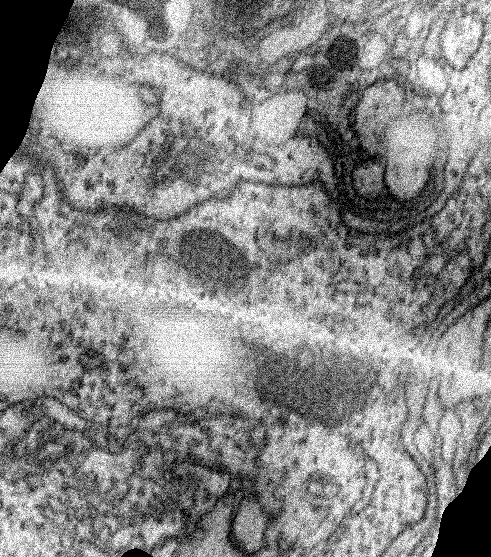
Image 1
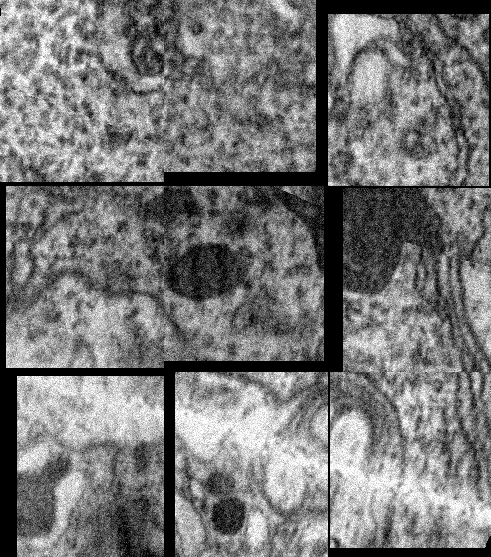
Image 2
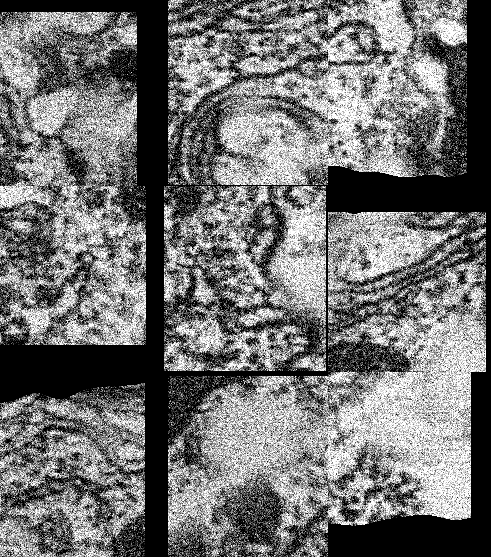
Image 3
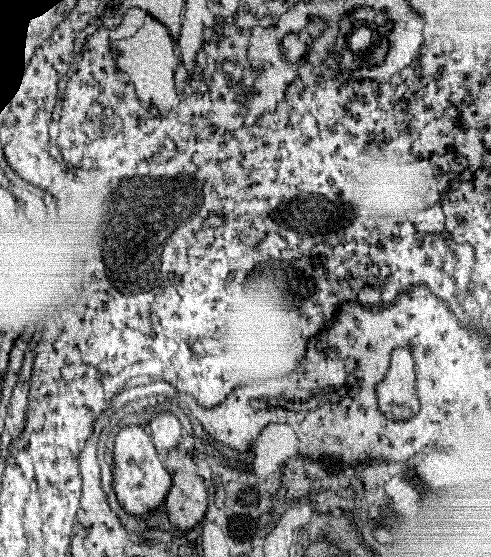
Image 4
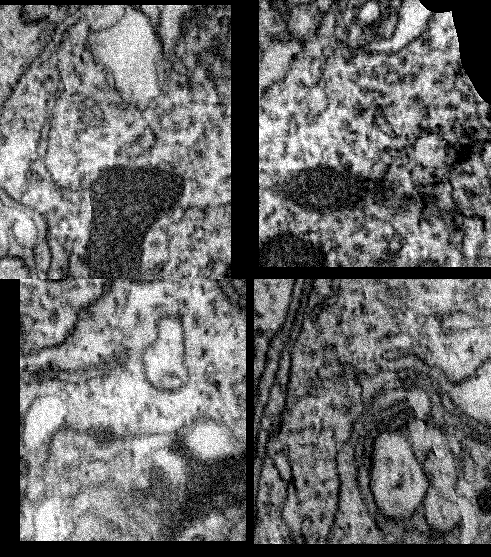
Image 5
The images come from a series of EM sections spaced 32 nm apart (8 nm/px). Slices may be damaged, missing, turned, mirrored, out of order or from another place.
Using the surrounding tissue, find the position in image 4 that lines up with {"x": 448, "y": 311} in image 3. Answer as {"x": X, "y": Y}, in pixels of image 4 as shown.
{"x": 81, "y": 343}

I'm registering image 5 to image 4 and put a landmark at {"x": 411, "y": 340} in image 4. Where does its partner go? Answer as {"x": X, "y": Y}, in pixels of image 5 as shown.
{"x": 181, "y": 310}

